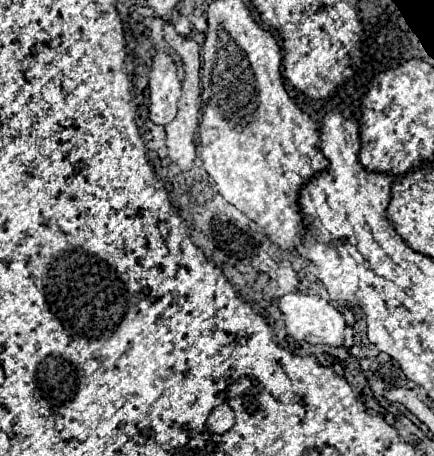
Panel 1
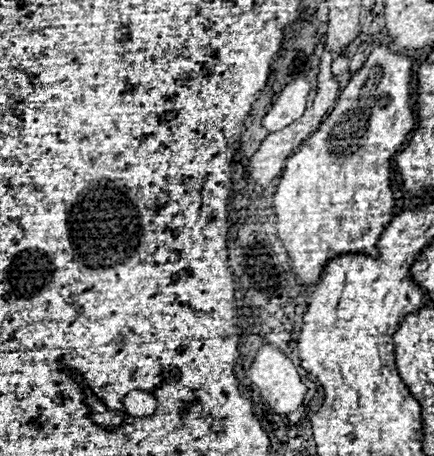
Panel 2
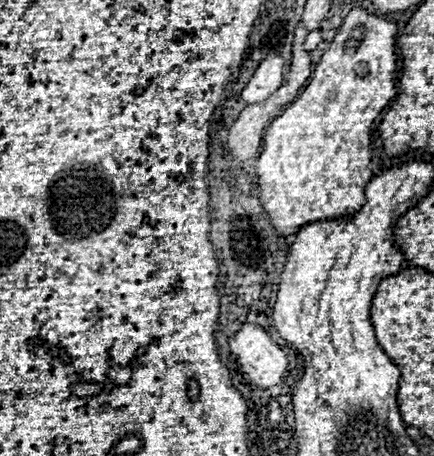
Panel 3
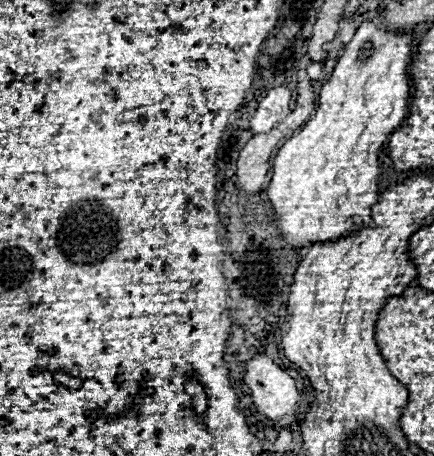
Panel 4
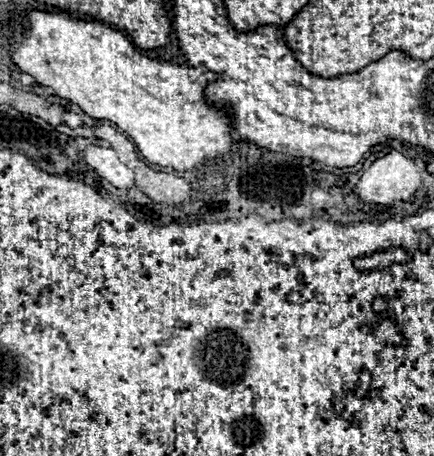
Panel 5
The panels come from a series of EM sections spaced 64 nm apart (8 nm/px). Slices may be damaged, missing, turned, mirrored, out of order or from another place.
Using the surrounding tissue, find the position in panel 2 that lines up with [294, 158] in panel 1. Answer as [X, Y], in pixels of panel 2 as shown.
[355, 232]

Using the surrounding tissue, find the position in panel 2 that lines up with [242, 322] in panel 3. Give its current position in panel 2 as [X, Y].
[264, 352]

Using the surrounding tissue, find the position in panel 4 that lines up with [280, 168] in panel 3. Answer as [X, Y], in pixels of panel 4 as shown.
[287, 194]

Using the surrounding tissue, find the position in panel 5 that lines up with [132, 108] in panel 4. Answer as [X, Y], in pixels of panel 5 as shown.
[96, 304]

